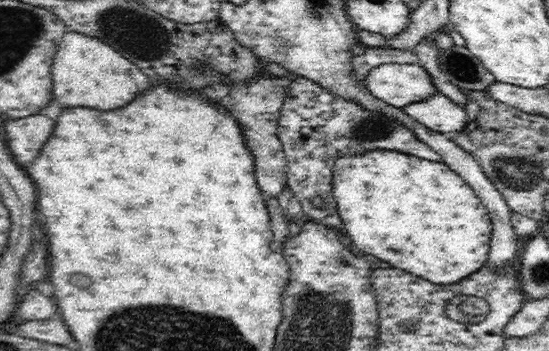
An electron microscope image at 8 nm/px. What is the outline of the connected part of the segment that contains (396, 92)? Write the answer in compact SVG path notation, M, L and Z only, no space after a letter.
M382 63L366 75L364 83L372 95L397 108L428 99L437 91L420 63Z

